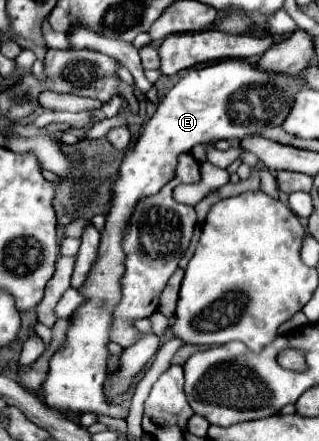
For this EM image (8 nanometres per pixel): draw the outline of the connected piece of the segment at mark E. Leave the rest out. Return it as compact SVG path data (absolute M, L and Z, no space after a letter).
M223 60L217 64L209 64L203 66L199 70L189 70L157 104L155 114L149 118L149 122L143 126L139 140L125 152L121 166L119 166L119 174L117 180L113 182L113 196L109 202L109 212L105 216L105 226L101 232L101 242L99 242L99 254L97 260L93 264L93 268L89 270L89 276L85 278L85 284L79 288L81 296L85 298L85 302L73 312L65 340L61 344L61 348L57 348L57 352L51 356L49 362L49 372L45 382L41 384L41 390L37 392L39 400L57 410L61 416L65 418L75 418L83 412L89 410L101 410L101 414L105 414L114 418L126 419L128 413L120 405L111 405L105 400L103 394L103 382L107 378L107 368L109 368L109 358L111 352L107 348L109 344L109 328L113 322L113 308L117 306L117 300L121 300L121 276L125 274L125 254L123 254L123 244L121 240L125 238L125 228L129 226L129 220L133 216L133 208L139 200L143 200L145 196L153 196L157 194L173 176L177 170L177 156L191 152L193 146L203 144L203 142L217 142L217 140L233 140L239 142L245 136L257 134L261 132L265 126L279 126L291 104L293 104L293 94L297 92L297 88L301 88L303 80L301 76L291 78L291 76L281 76L281 74L267 74L257 70L255 64L245 62L245 60Z

